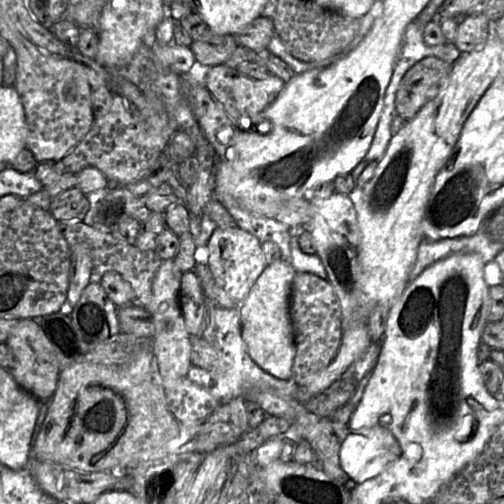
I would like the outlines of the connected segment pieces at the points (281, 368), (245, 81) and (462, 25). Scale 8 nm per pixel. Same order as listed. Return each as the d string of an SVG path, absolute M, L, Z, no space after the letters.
M283 258L267 264L247 297L240 303L241 334L252 360L270 375L287 380L292 377L296 353L289 317L289 296L295 269Z
M215 66L210 70L209 78L206 80L206 88L211 95L220 102L227 115L244 130L255 129L261 134L268 133L271 130L269 121L260 119L258 115L262 113L284 90L286 83L276 75L270 75L266 79L257 80L241 74L237 67Z
M469 14L457 24L454 44L461 53L479 49L490 34L490 21L482 14Z

